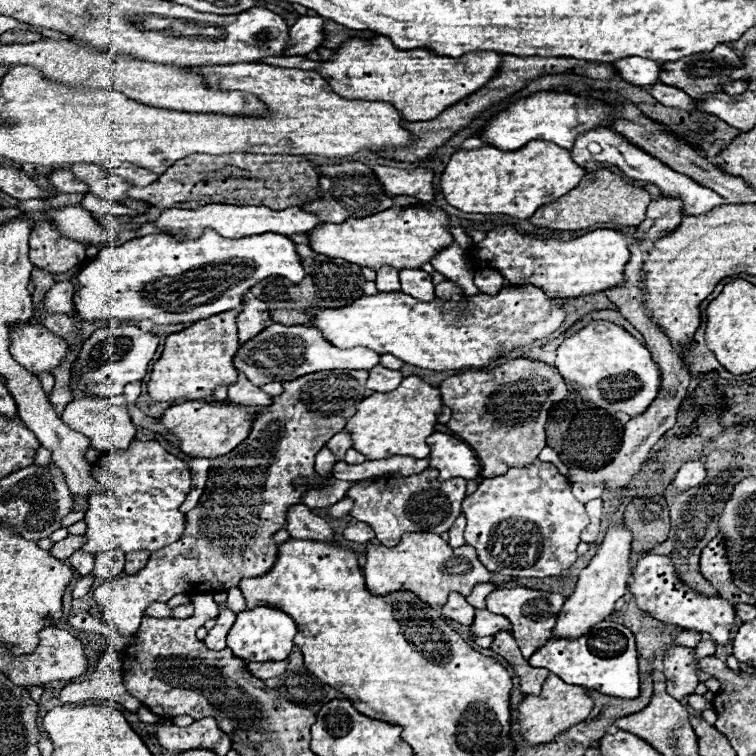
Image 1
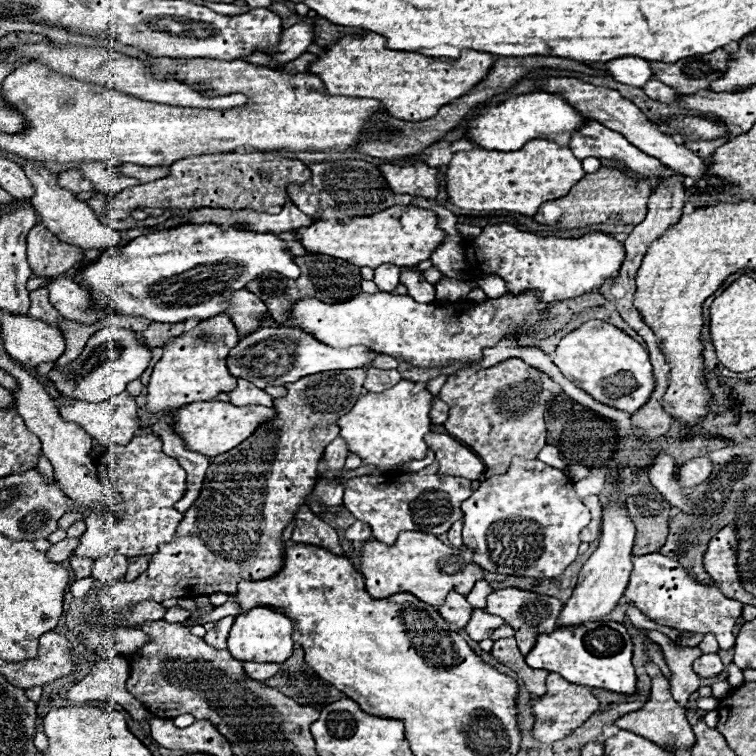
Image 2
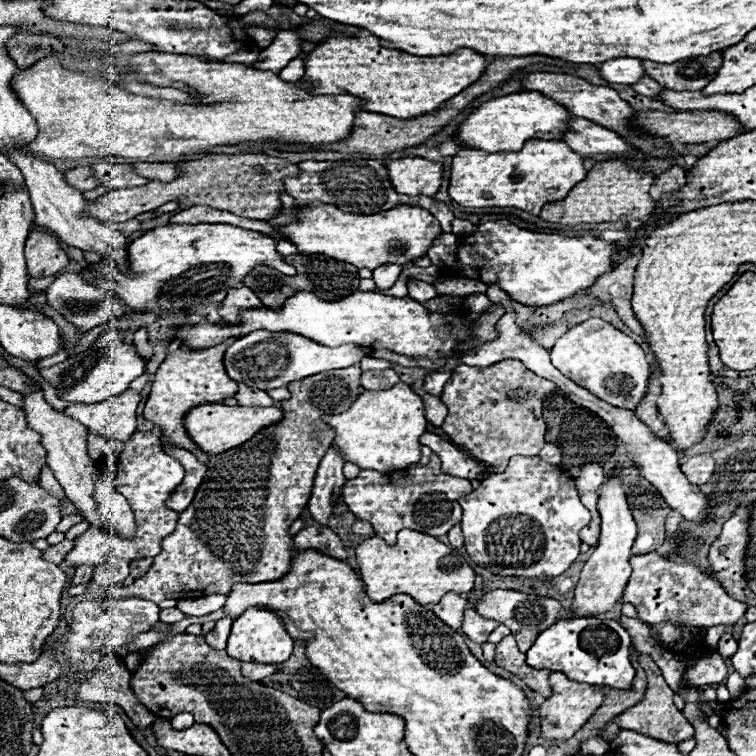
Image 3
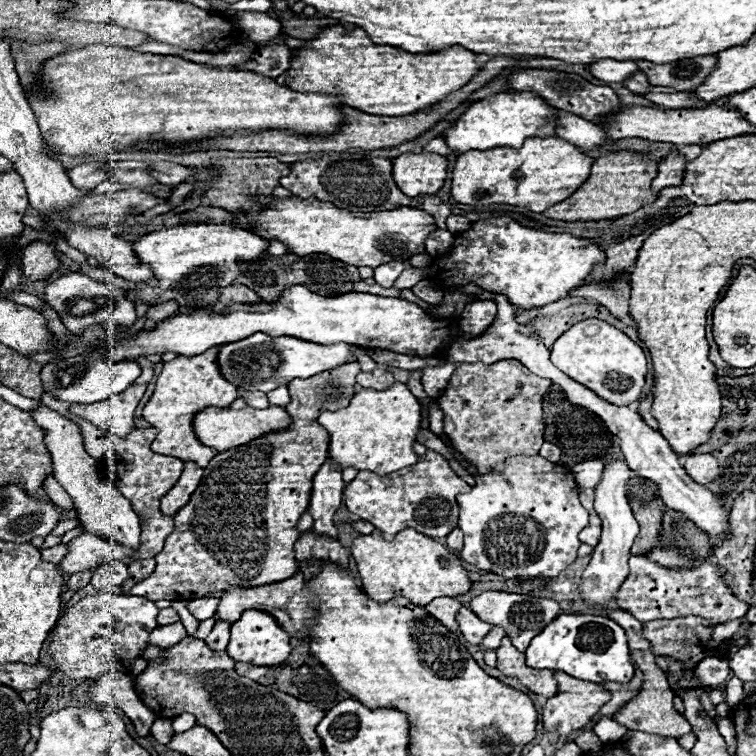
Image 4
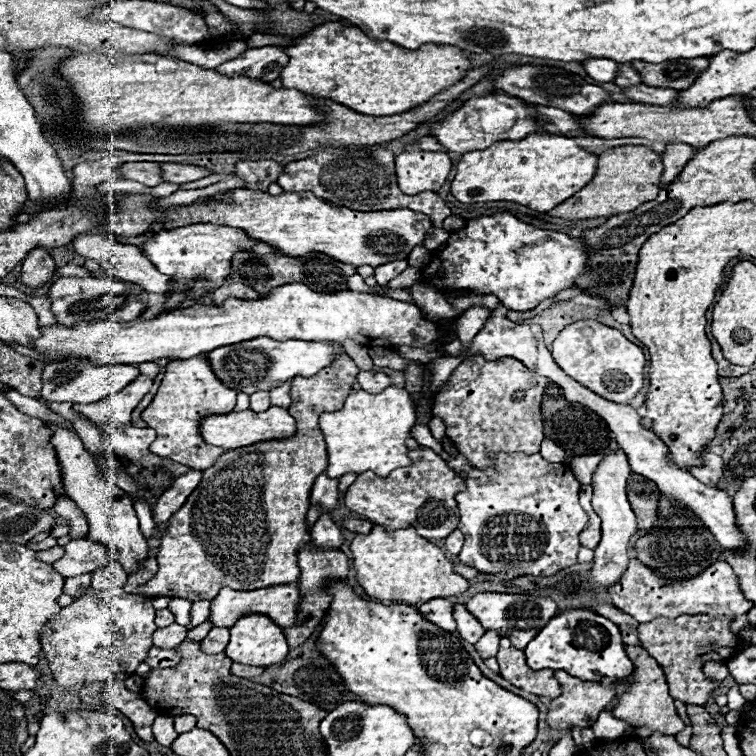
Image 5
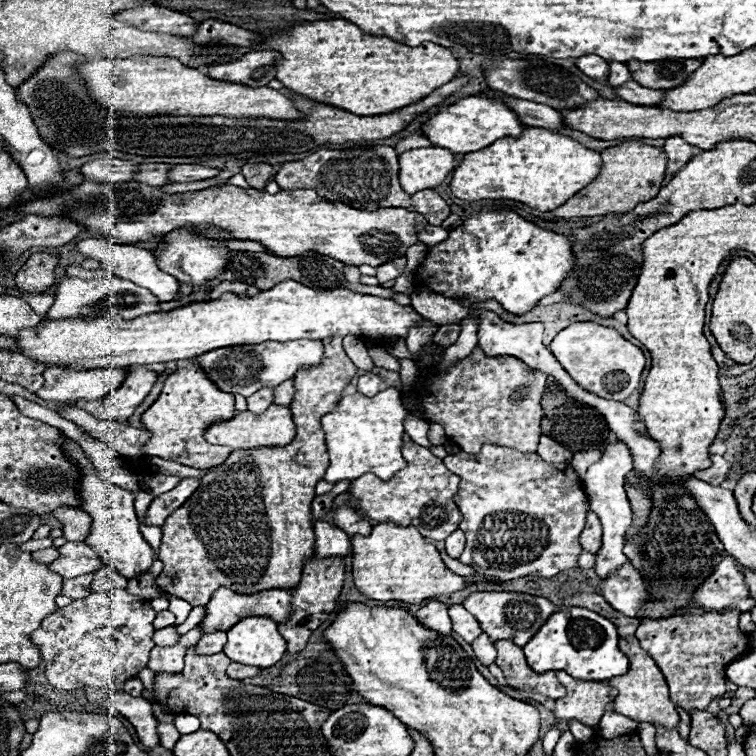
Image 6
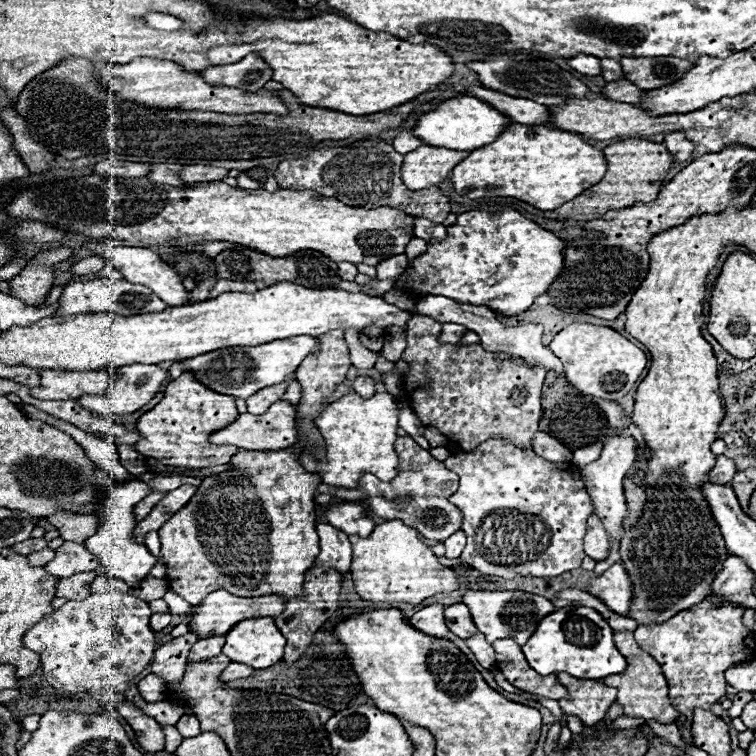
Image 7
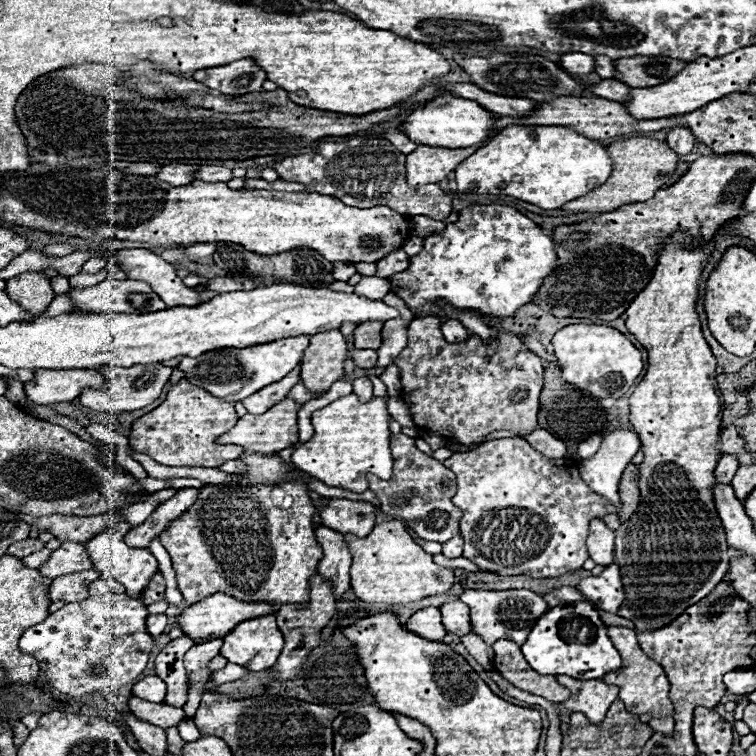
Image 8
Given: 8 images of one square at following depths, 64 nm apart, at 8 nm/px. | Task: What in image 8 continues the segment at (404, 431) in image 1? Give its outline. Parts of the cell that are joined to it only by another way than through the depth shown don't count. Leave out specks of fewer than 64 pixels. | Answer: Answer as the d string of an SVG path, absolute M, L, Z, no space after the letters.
M356 394L342 396L312 414L314 436L294 452L292 464L326 486L352 492L360 492L360 474L376 474L382 480L390 480L394 464L390 452L390 420L386 398L374 396L370 402L360 402Z

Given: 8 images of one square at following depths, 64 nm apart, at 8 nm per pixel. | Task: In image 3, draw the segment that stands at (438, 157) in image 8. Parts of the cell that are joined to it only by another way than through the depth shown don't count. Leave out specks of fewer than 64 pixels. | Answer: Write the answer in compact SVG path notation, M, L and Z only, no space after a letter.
M398 158L384 162L390 182L396 192L408 196L434 196L442 182L442 164L432 164L426 158Z

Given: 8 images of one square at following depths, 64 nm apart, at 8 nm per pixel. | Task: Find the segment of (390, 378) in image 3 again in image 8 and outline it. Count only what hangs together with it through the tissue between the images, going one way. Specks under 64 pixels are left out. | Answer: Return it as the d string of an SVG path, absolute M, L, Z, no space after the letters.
M366 376L356 378L352 384L354 384L354 394L356 394L362 402L368 402L368 400L372 398L372 382L370 382Z

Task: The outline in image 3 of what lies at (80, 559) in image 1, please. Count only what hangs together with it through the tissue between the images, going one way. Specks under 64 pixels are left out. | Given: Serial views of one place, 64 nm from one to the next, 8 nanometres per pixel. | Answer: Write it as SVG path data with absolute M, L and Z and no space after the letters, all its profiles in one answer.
M76 566L72 584L84 584L84 582L90 582L90 580L92 580L92 566Z

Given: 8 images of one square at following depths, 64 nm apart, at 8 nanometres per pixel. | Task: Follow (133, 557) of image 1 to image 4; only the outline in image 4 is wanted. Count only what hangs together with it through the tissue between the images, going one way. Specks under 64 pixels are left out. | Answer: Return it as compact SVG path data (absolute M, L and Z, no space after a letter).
M148 558L148 560L134 560L134 562L128 566L130 576L128 576L128 580L122 584L122 590L130 590L136 582L148 578L148 576L152 574L154 566L156 566L154 558Z

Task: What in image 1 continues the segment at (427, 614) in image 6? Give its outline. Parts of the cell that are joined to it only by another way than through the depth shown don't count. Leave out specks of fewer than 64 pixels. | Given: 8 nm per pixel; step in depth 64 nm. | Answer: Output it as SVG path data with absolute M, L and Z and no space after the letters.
M452 592L450 598L448 598L448 602L442 606L442 610L444 610L444 614L448 618L452 618L452 620L464 624L464 626L472 626L472 622L474 622L476 608L470 606L462 594Z

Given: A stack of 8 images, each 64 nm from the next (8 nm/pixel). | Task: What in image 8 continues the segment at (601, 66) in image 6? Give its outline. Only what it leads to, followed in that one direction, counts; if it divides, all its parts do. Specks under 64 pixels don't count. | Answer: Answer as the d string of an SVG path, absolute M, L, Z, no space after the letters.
M562 54L560 62L568 74L590 74L590 72L594 72L594 58L588 54Z

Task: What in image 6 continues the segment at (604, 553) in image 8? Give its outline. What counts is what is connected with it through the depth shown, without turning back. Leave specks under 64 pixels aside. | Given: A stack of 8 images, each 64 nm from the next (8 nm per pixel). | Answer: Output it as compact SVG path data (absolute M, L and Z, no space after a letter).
M588 510L586 528L580 534L580 544L586 552L592 552L592 554L596 554L602 546L602 526L600 526L598 516L592 510Z

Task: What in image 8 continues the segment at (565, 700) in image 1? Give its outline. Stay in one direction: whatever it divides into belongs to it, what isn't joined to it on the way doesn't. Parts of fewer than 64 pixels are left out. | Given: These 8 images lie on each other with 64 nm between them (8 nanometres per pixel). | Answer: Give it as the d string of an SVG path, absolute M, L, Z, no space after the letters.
M560 674L560 678L556 678L556 680L572 692L570 698L566 702L562 702L562 706L568 712L586 714L586 718L590 722L600 722L606 716L610 704L618 698L618 688L608 686L602 680L584 682L584 680L574 680L574 678L564 678L564 674Z

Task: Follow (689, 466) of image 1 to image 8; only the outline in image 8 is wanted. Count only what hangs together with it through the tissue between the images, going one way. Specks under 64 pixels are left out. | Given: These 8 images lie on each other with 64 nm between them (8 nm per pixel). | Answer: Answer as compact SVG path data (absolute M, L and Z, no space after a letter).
M722 454L720 460L718 460L718 466L716 466L716 470L714 470L716 482L718 482L718 484L732 482L732 476L736 474L736 470L738 470L738 460L736 460L734 456Z

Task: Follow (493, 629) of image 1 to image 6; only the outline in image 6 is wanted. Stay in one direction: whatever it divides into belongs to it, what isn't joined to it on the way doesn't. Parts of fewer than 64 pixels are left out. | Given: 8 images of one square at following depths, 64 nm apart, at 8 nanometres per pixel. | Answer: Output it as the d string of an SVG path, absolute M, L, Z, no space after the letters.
M462 604L450 606L448 612L450 612L450 618L452 618L452 628L454 628L454 632L460 634L466 642L474 642L474 640L482 634L482 630L480 630L476 618L474 618L470 612L466 612Z

